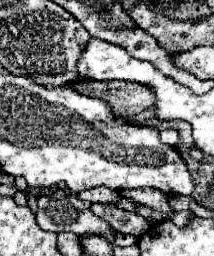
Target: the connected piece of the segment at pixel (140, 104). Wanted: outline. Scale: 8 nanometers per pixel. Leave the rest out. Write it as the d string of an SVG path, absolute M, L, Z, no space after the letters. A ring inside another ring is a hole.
M84 78L72 82L72 88L76 92L82 92L84 96L106 100L112 112L124 120L132 120L136 114L154 104L154 94L150 92L150 88L132 82L118 82L118 80L98 82Z

